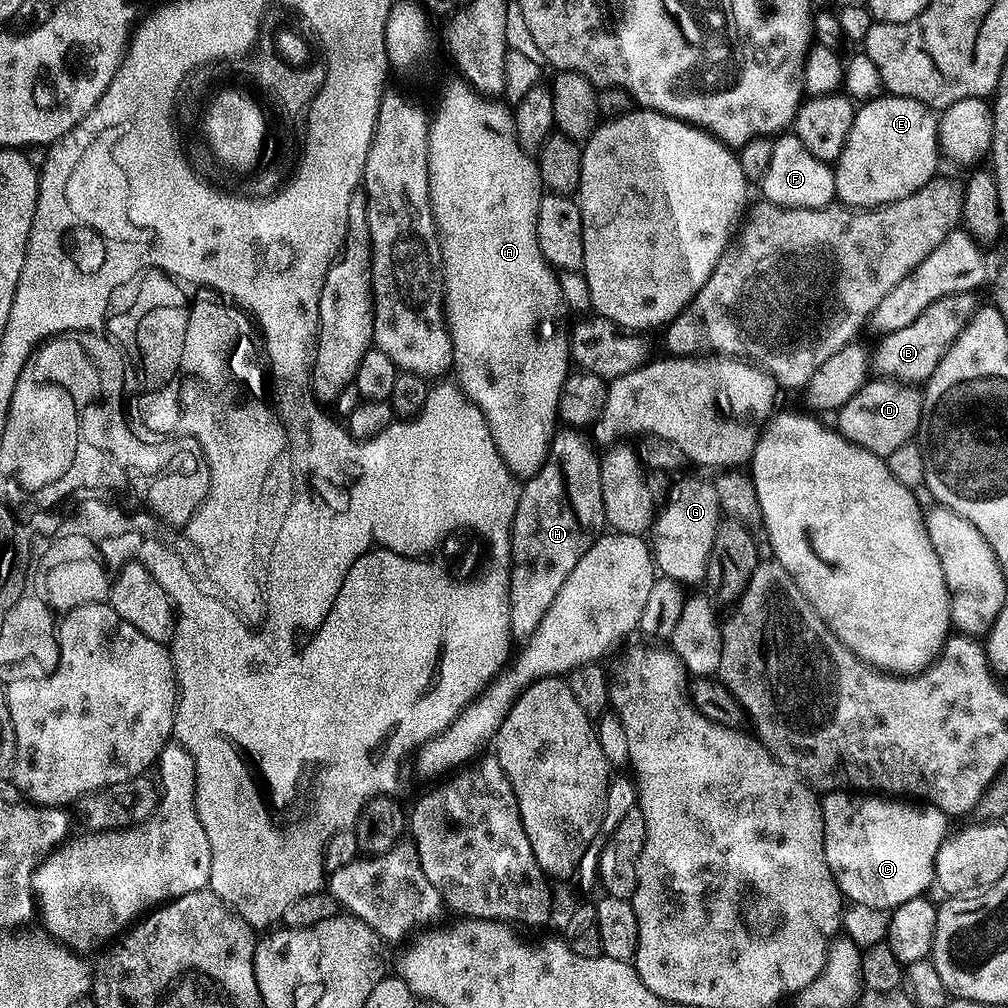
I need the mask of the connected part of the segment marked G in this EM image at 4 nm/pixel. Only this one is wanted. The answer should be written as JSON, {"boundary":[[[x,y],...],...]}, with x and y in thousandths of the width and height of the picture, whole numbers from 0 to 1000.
{"boundary":[[[683,472],[666,481],[657,497],[659,505],[650,509],[645,525],[647,555],[656,572],[664,571],[675,579],[690,579],[702,570],[708,530],[716,515],[714,495],[701,475]]]}

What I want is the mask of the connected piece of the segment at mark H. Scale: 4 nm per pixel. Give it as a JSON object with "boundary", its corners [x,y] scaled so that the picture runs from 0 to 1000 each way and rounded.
{"boundary":[[[556,427],[549,432],[540,460],[530,472],[519,477],[514,494],[514,506],[508,519],[508,568],[506,569],[506,625],[509,636],[523,637],[534,625],[534,617],[546,605],[546,597],[558,585],[558,577],[565,565],[573,562],[573,554],[589,542],[589,538],[601,524],[597,478],[595,477],[595,452],[579,437],[574,428]]]}

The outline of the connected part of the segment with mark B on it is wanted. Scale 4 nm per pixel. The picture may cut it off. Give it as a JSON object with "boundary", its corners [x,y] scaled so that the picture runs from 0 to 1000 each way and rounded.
{"boundary":[[[951,290],[938,296],[931,296],[931,300],[923,300],[903,323],[895,323],[895,327],[887,327],[876,334],[870,349],[867,349],[867,365],[874,374],[886,375],[898,379],[917,379],[927,371],[931,359],[942,347],[942,343],[964,318],[970,309],[968,290]]]}

